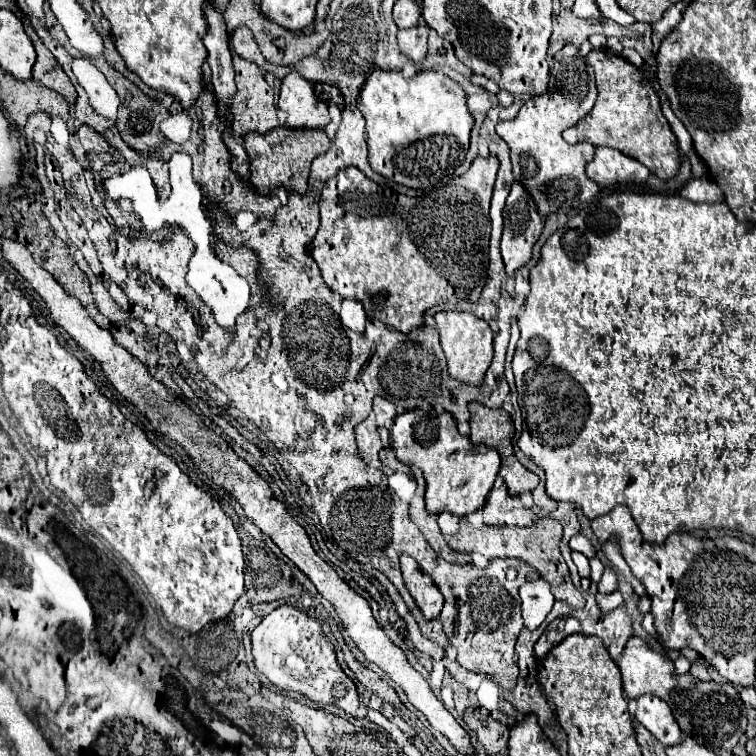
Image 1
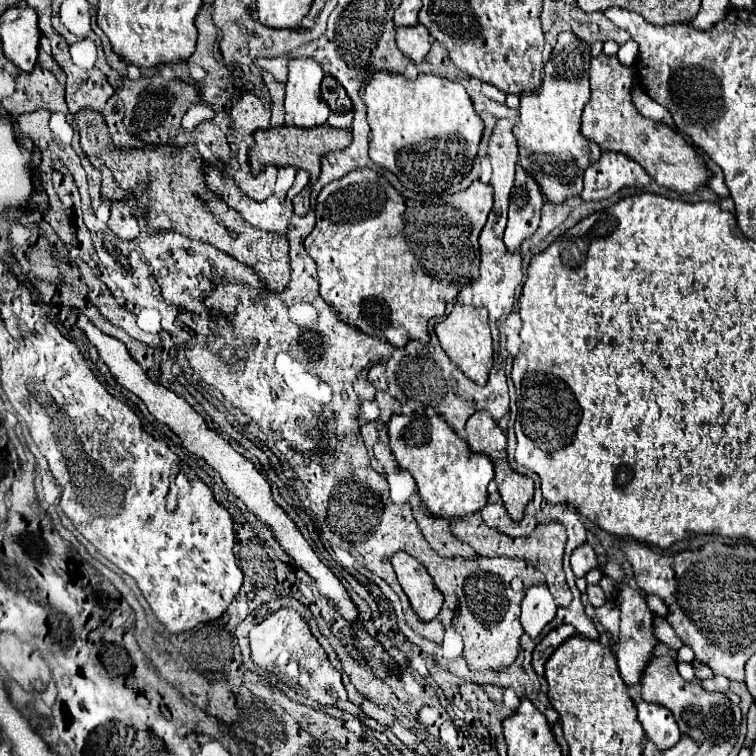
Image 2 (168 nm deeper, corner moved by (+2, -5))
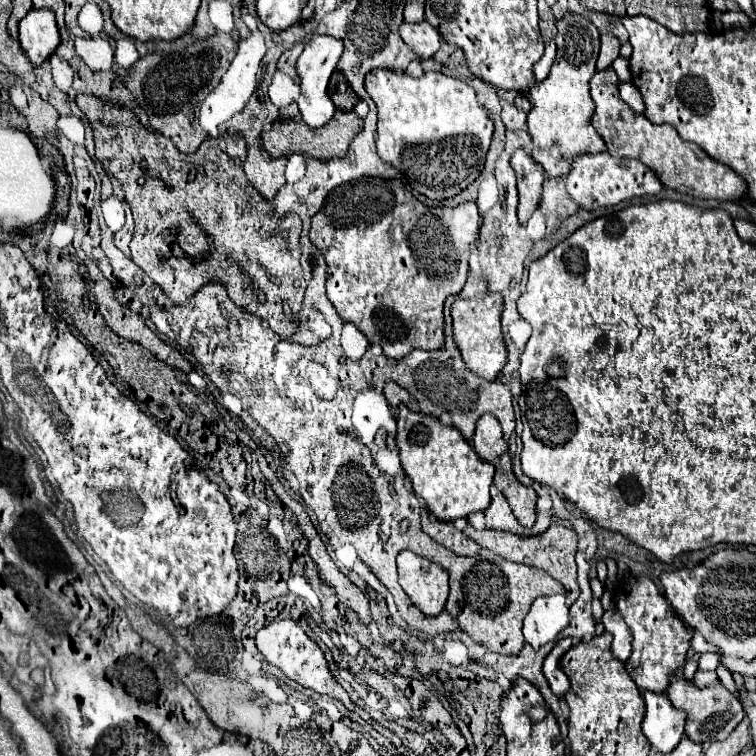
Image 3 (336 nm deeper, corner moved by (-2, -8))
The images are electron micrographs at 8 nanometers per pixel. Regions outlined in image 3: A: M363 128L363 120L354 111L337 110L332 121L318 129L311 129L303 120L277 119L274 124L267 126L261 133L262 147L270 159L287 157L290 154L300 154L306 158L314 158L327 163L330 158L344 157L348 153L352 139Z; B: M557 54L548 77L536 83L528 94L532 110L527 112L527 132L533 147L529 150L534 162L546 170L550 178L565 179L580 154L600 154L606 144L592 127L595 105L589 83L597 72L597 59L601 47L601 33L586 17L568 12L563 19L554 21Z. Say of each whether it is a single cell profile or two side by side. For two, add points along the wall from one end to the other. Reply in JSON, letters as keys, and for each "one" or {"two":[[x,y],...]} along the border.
{"A":"one","B":"one"}

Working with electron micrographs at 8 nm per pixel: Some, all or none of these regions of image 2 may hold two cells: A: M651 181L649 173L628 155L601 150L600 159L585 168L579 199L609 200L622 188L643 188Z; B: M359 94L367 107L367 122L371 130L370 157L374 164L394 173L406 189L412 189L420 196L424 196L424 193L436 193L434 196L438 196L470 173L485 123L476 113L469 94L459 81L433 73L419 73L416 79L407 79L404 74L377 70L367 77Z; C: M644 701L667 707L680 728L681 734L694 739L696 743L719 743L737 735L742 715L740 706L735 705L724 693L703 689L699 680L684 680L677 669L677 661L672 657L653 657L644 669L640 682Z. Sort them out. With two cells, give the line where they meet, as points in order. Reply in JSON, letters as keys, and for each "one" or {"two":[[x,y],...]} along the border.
{"A":"one","B":"one","C":"one"}

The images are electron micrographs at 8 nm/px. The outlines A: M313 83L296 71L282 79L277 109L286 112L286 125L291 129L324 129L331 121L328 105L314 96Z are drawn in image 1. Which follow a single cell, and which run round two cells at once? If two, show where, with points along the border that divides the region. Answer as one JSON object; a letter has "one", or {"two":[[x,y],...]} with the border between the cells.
{"A":"one"}

